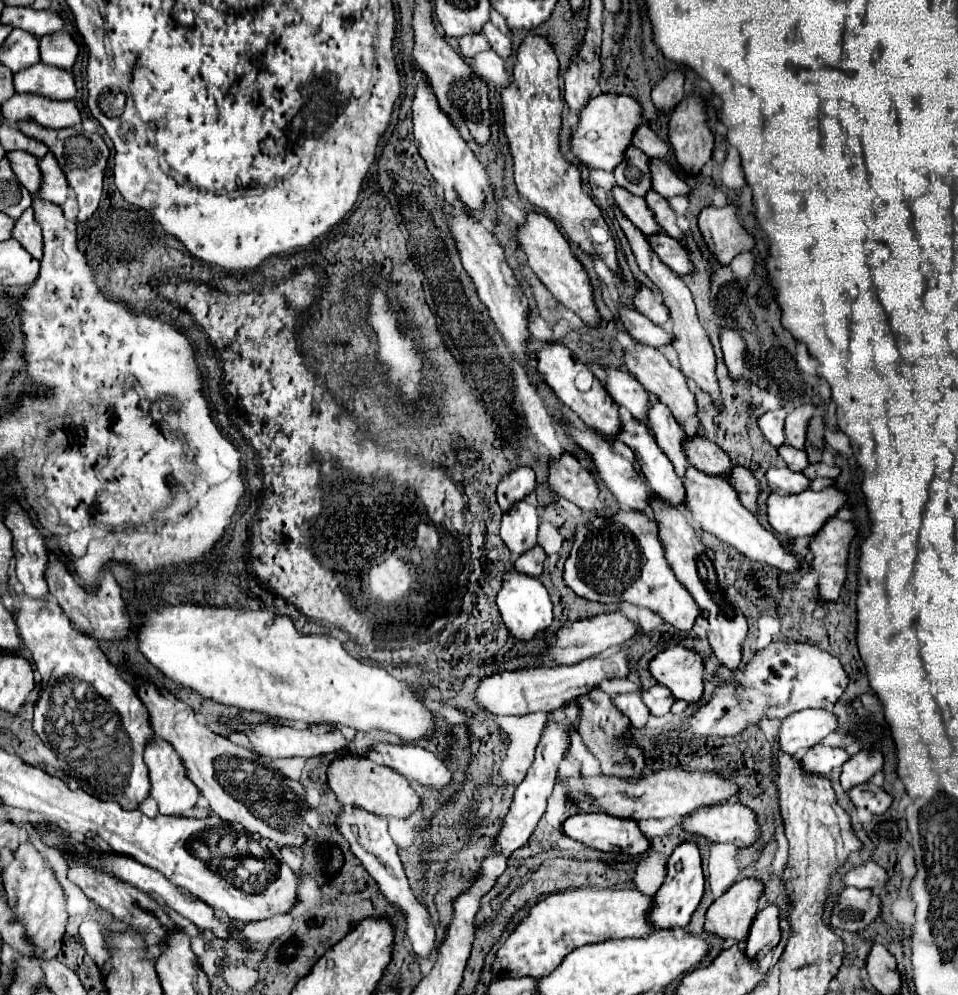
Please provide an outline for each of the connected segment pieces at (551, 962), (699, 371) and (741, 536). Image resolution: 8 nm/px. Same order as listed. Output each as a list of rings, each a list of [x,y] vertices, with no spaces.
[[[578,888],[564,890],[538,902],[530,916],[516,926],[516,930],[502,942],[496,960],[494,974],[498,976],[534,976],[542,978],[554,972],[558,964],[574,948],[584,944],[596,944],[610,938],[642,938],[652,932],[654,926],[648,918],[654,896],[642,894],[638,888],[612,890],[612,888]]]
[[[614,204],[614,214],[616,214],[616,220],[620,224],[620,228],[624,230],[630,246],[632,246],[632,252],[636,256],[636,262],[640,266],[640,270],[654,282],[654,286],[662,292],[662,298],[664,298],[664,304],[668,306],[670,310],[670,324],[672,324],[672,334],[676,336],[676,342],[674,342],[674,348],[680,356],[680,370],[682,374],[696,382],[698,388],[702,388],[710,398],[712,398],[712,404],[722,408],[722,398],[720,398],[720,388],[718,388],[718,378],[716,378],[716,354],[714,354],[714,348],[712,348],[712,342],[708,338],[708,334],[702,330],[702,324],[696,316],[696,308],[694,308],[694,302],[692,302],[692,294],[688,290],[688,286],[684,284],[684,280],[670,272],[670,268],[666,268],[666,264],[662,264],[662,260],[658,260],[656,252],[650,248],[650,242],[648,238],[638,232],[638,228],[634,228],[634,224],[630,224],[630,220],[626,220],[626,216],[622,216],[622,212],[618,210],[618,206]]]
[[[688,468],[686,478],[684,478],[684,488],[686,488],[686,504],[684,508],[694,516],[696,522],[702,524],[702,528],[710,534],[714,534],[716,538],[720,538],[724,544],[736,548],[740,554],[744,554],[748,560],[752,562],[760,562],[766,566],[772,566],[784,574],[792,574],[796,570],[800,570],[800,558],[790,552],[788,548],[784,548],[780,544],[780,540],[766,530],[756,516],[752,516],[742,502],[738,500],[738,494],[734,490],[734,486],[730,482],[726,482],[724,478],[718,476],[706,476],[704,472],[698,472],[696,468]]]

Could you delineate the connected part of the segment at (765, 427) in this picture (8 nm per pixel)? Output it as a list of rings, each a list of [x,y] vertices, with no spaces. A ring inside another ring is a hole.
[[[780,408],[780,410],[774,410],[774,412],[766,412],[760,416],[758,424],[760,424],[760,430],[762,434],[766,436],[766,440],[772,444],[772,446],[782,446],[786,440],[784,436],[784,420],[786,420],[786,410]]]

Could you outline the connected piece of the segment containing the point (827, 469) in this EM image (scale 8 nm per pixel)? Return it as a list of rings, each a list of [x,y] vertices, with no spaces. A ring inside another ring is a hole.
[[[824,462],[820,464],[810,464],[806,470],[804,470],[804,476],[810,478],[810,480],[816,480],[816,478],[836,478],[840,474],[840,468],[838,466],[826,466]]]

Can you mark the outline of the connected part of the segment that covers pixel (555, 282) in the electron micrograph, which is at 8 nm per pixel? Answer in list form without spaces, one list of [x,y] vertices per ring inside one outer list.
[[[530,212],[528,214],[528,222],[520,226],[518,238],[520,238],[522,250],[528,256],[528,266],[542,280],[542,284],[550,290],[550,294],[562,306],[566,306],[568,310],[572,310],[586,326],[598,328],[600,322],[602,322],[602,316],[600,316],[600,312],[596,310],[596,304],[594,304],[594,288],[590,284],[588,272],[584,270],[584,266],[572,254],[570,244],[562,236],[562,232],[558,230],[558,226],[550,218],[542,216],[542,214]]]

